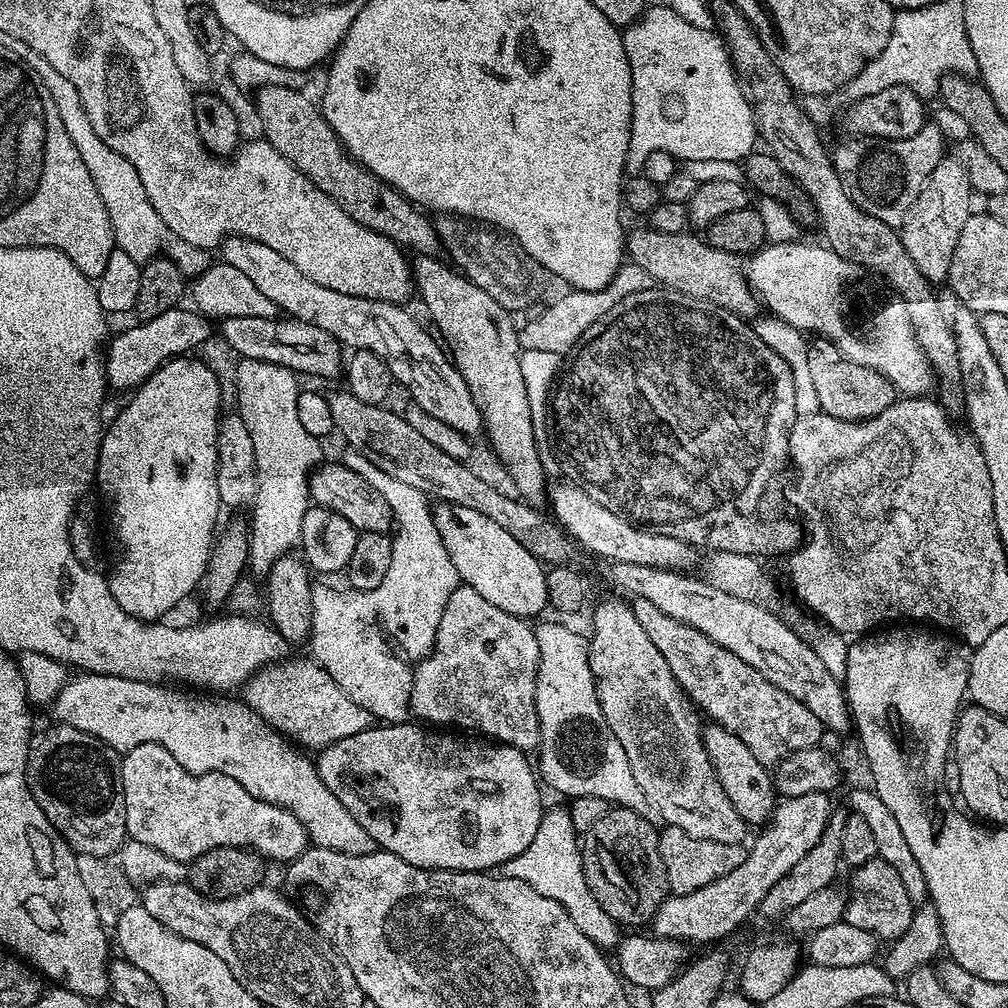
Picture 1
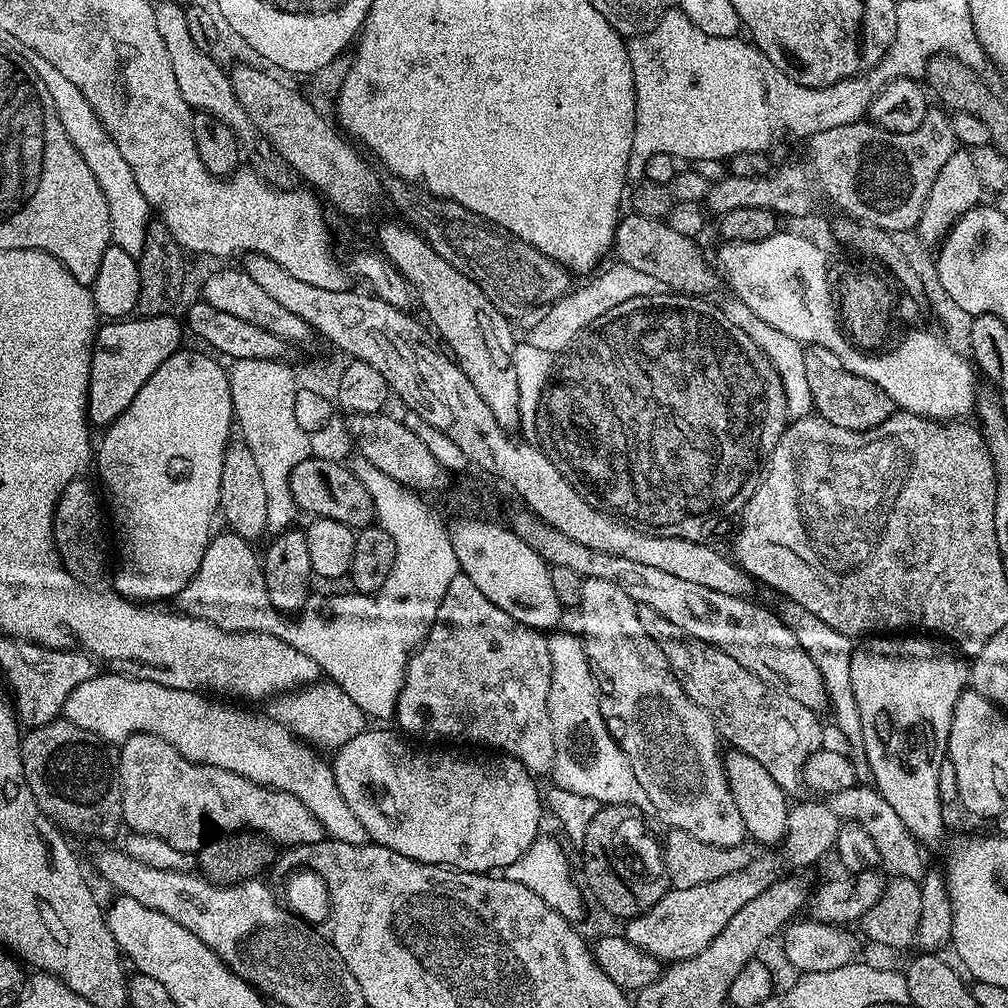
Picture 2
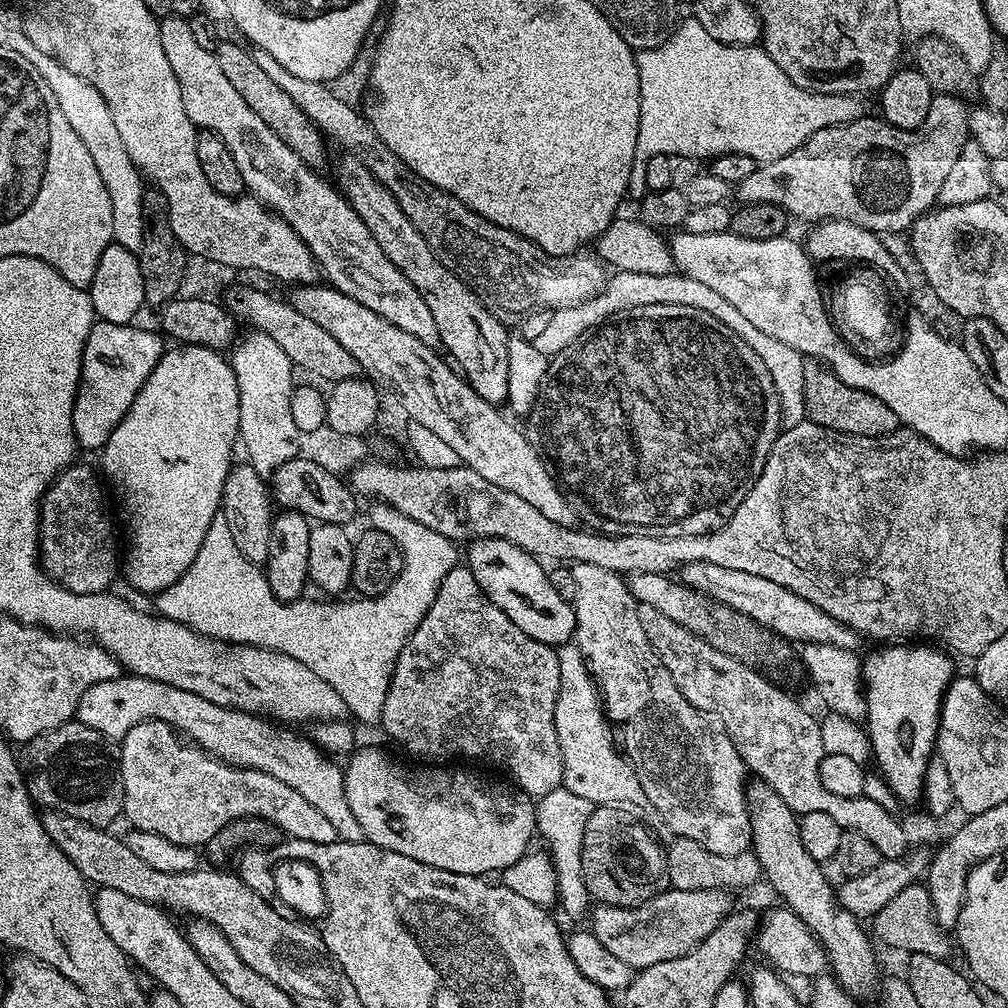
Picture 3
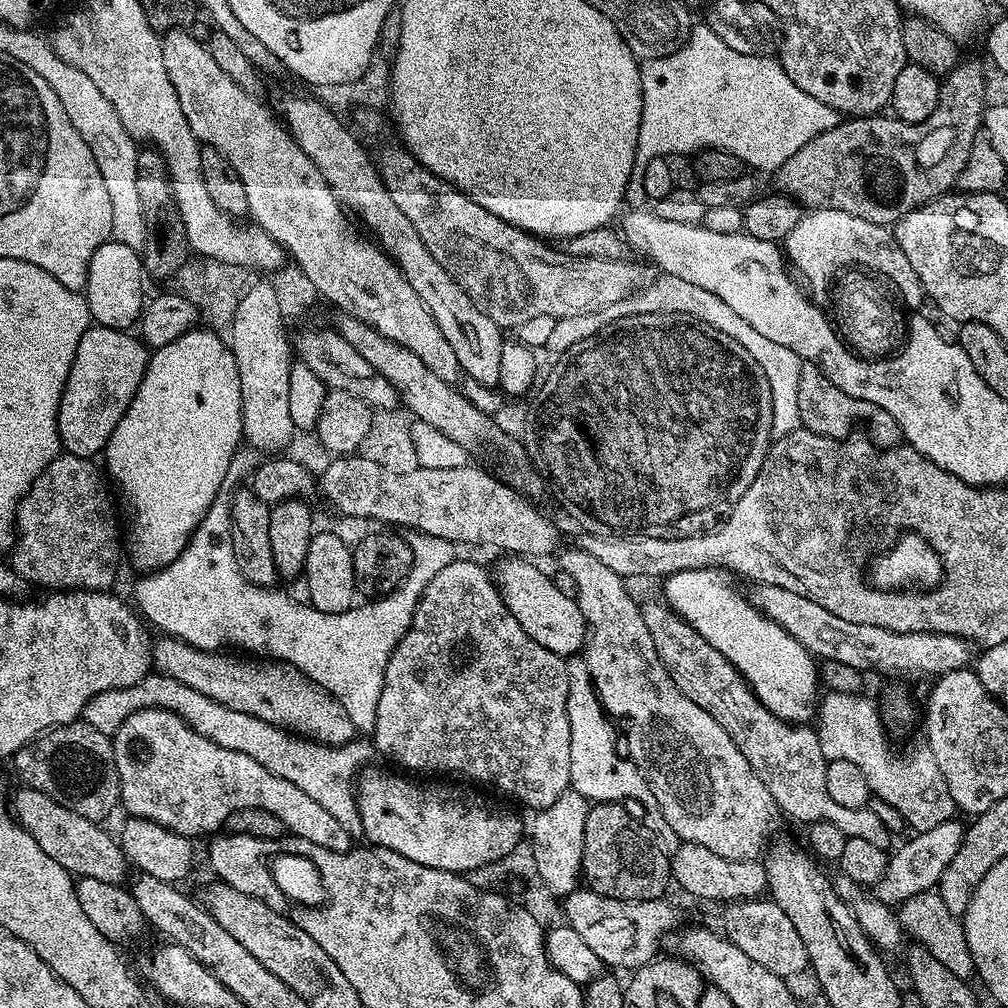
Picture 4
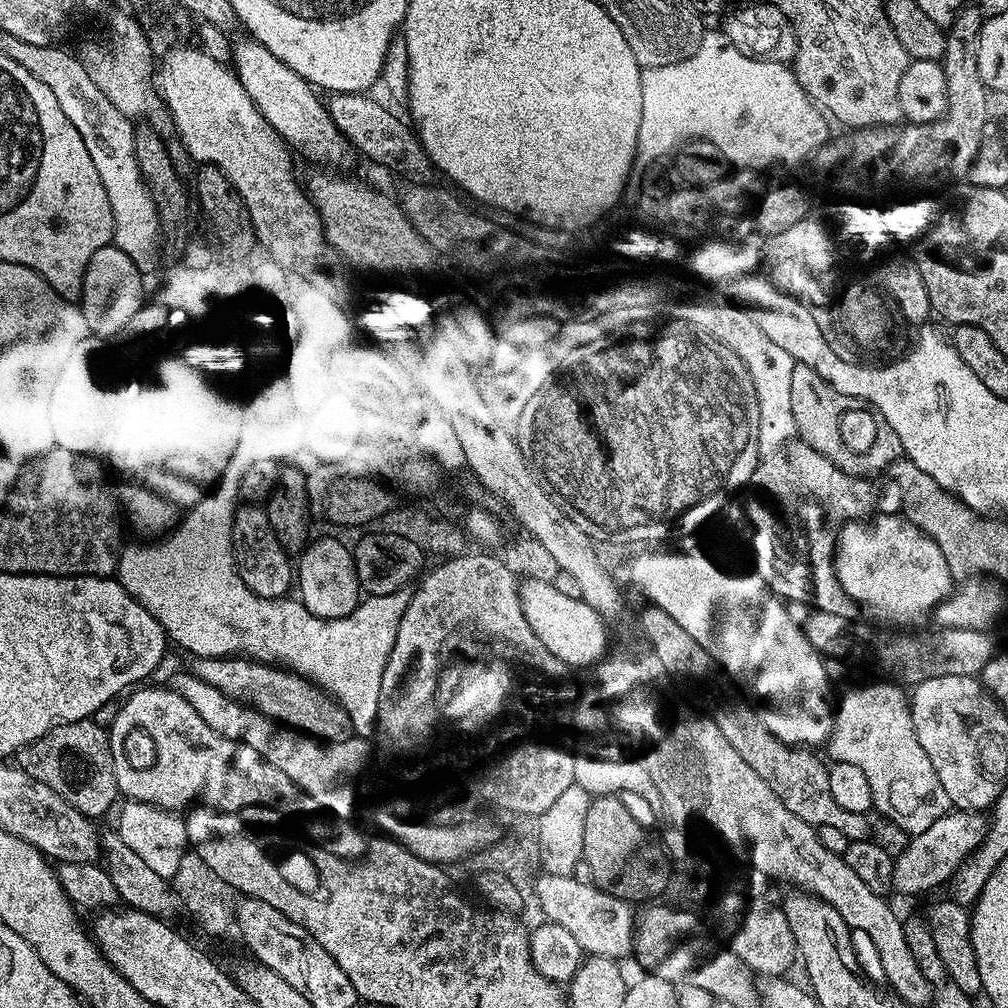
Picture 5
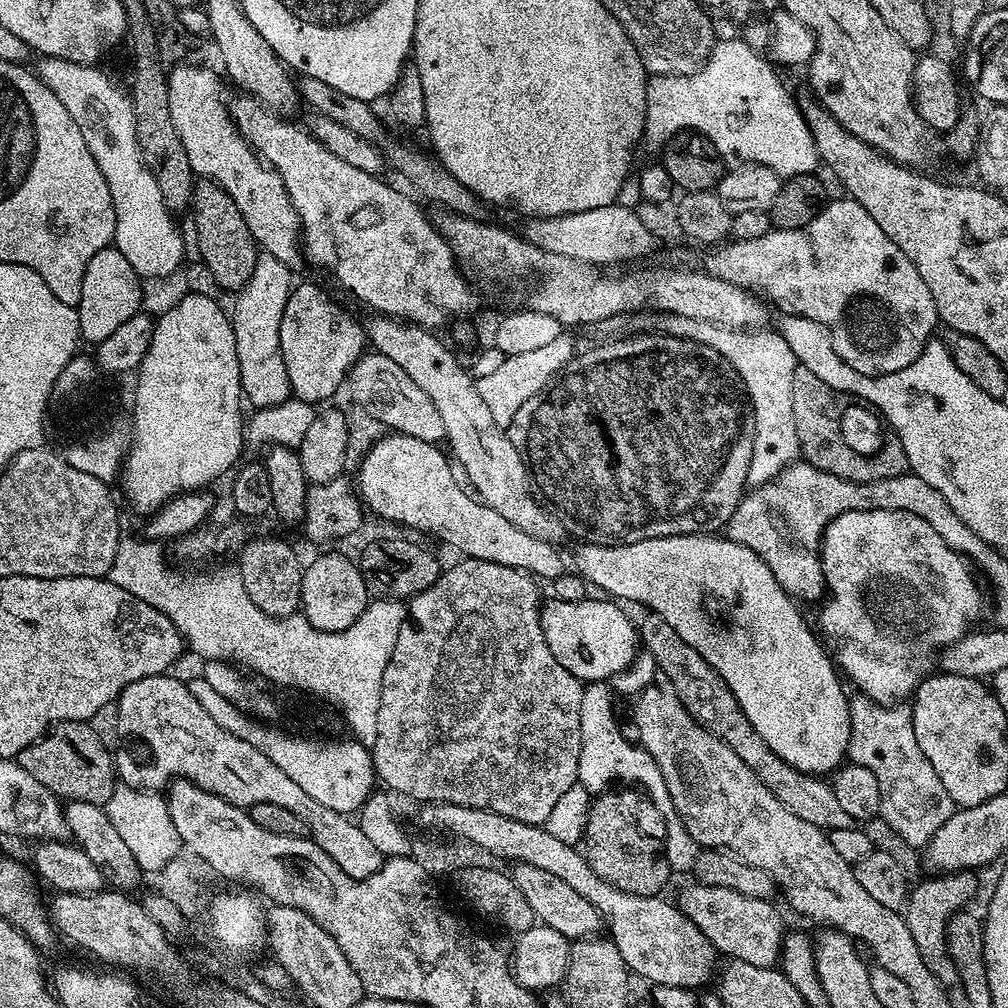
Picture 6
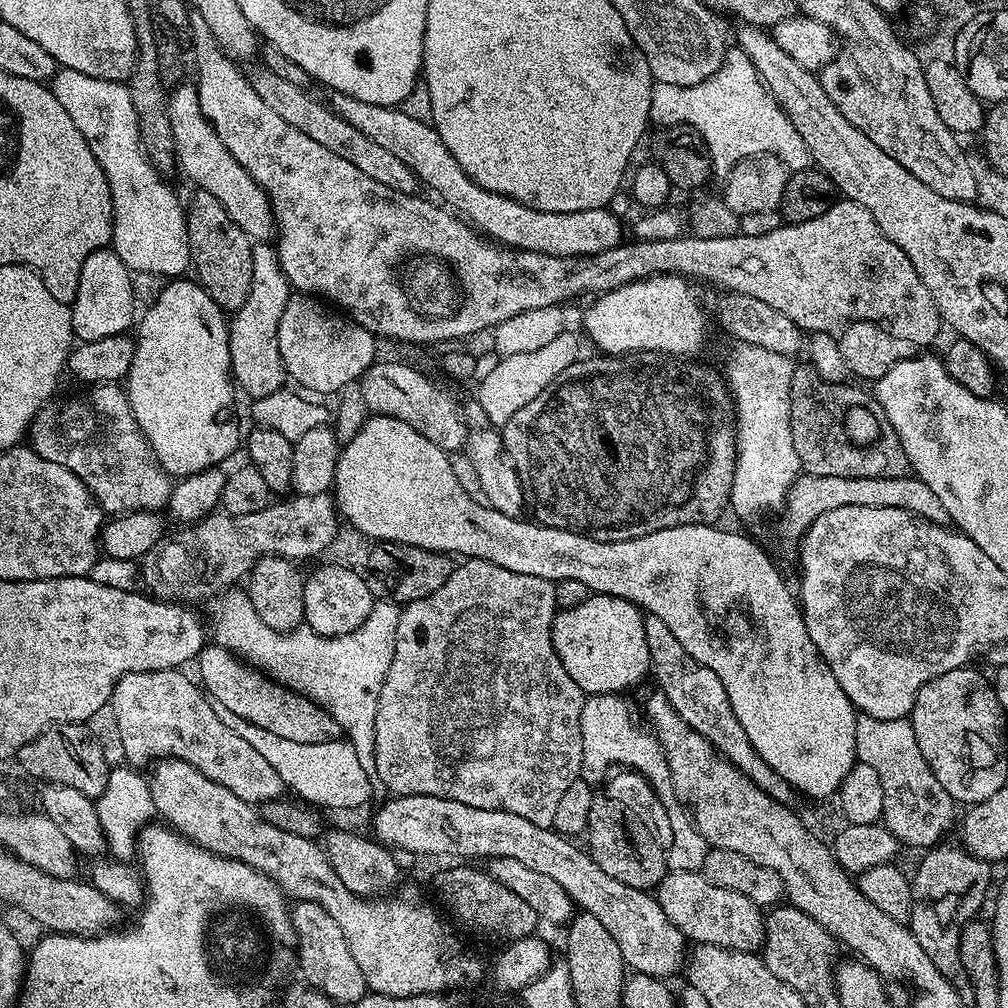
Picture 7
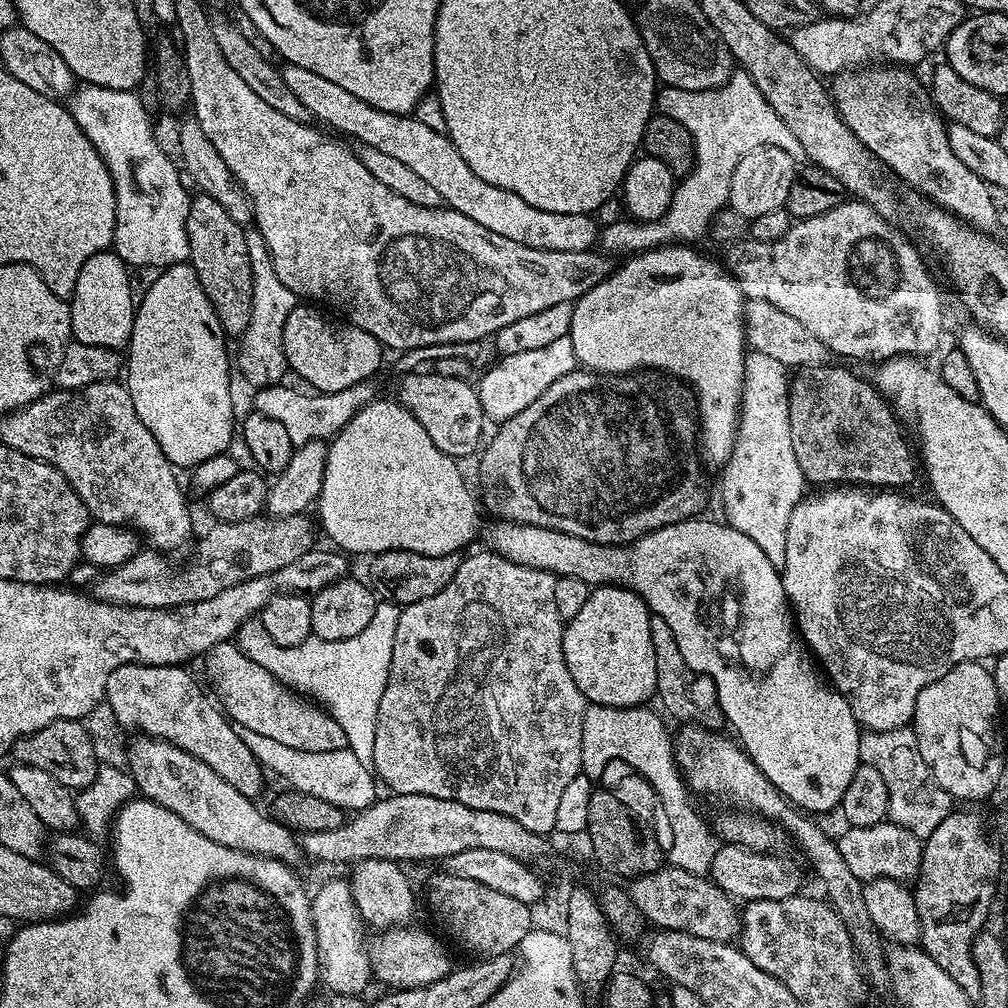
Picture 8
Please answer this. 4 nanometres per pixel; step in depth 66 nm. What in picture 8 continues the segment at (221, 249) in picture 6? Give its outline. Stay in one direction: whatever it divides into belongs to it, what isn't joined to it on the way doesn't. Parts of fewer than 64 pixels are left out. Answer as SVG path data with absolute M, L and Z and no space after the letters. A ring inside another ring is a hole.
M203 194L193 195L189 199L186 214L188 260L228 338L243 336L246 326L250 324L250 310L254 306L254 274L244 234L245 229L236 224L230 214L226 214L222 202L214 202L214 198Z

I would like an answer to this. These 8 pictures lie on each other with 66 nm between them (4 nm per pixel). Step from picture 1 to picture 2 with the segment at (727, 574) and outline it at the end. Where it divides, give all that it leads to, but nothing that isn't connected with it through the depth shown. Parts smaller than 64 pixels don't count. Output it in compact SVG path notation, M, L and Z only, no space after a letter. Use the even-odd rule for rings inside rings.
M790 599L781 601L782 608L778 610L780 621L793 630L794 636L801 643L802 648L810 659L814 661L818 672L822 674L823 685L826 686L826 692L831 712L834 712L833 721L836 728L842 730L846 736L848 744L848 756L851 758L852 764L855 766L855 778L859 785L874 785L874 774L869 768L869 762L866 758L865 738L862 733L861 714L858 713L858 706L854 699L854 690L850 679L851 659L855 648L853 639L842 634L840 631L834 630L823 622L820 618L815 617L801 606Z

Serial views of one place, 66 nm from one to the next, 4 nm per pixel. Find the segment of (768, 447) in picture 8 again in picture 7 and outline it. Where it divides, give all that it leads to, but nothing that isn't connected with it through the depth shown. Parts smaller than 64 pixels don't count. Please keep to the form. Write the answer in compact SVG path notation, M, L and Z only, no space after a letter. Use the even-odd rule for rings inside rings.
M739 342L731 346L726 383L736 410L736 465L728 502L733 513L752 520L763 512L783 509L788 491L802 472L790 434L790 378L794 360L774 354L774 350L762 350L762 346Z

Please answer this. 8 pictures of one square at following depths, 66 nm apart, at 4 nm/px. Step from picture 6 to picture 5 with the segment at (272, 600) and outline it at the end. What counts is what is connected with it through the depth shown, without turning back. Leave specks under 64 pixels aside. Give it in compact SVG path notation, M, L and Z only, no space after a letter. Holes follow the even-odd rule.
M260 506L237 507L233 520L232 553L236 558L238 574L246 587L263 599L278 600L289 595L288 587L294 584L294 564L290 553L278 542L274 526L270 526L267 511Z

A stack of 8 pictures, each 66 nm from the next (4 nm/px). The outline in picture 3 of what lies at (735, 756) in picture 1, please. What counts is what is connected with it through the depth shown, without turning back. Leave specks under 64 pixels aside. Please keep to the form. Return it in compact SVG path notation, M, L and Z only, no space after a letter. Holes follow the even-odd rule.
M753 779L747 785L746 791L748 794L750 830L752 831L750 851L758 858L763 879L765 881L768 879L772 883L773 890L784 899L781 901L786 907L794 914L798 914L798 918L802 918L802 922L820 939L820 944L824 948L826 964L830 969L831 975L835 976L836 981L853 998L868 996L875 988L877 991L876 952L872 949L873 941L867 931L864 933L860 929L860 926L862 926L861 921L840 905L837 893L834 891L834 884L832 888L827 874L820 869L823 868L821 861L810 858L810 854L806 854L806 846L802 846L802 834L800 833L800 822L797 813L792 812L790 806L786 806L786 802L782 802L782 798L778 798L778 794L774 794L772 787L769 784L765 784L763 780Z

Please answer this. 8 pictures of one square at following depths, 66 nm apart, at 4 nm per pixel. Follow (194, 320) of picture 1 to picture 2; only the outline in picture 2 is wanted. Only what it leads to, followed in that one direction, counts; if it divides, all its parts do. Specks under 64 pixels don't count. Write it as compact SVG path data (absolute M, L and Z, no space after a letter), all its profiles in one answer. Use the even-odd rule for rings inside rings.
M172 314L134 316L107 321L97 329L93 341L88 387L88 418L95 427L107 427L122 415L150 375L154 374L167 358L181 349L184 328L181 321L179 324L174 317Z

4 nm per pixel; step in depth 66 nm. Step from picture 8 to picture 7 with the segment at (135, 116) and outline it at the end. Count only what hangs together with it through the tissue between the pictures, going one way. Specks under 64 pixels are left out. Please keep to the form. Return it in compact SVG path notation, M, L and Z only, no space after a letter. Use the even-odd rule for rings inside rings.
M66 68L51 78L50 87L54 98L62 102L62 110L74 118L74 126L78 126L90 150L94 150L98 166L102 166L106 174L112 199L110 248L132 274L145 272L161 278L179 277L180 268L192 264L186 208L183 203L180 205L175 190L152 165L140 143L138 114L134 114L127 83L94 78Z

